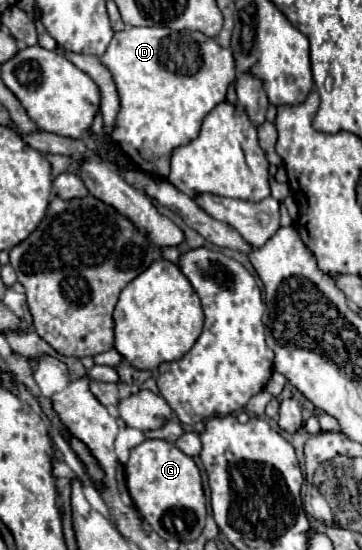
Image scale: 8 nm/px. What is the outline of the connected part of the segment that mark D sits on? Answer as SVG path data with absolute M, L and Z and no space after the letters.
M166 26L124 28L122 32L116 32L100 62L112 70L120 94L120 110L110 138L120 144L138 166L144 166L150 174L160 178L166 178L170 172L170 152L198 136L204 116L226 100L226 90L236 78L234 58L228 48L222 48L214 38L206 38L202 32L178 32Z

